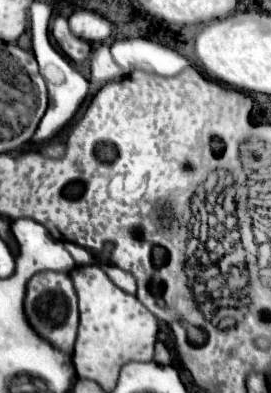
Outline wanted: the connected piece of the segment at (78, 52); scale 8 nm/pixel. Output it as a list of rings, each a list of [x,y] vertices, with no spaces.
[[[57,17],[53,21],[53,27],[51,27],[51,33],[55,37],[55,41],[59,43],[61,51],[73,61],[73,63],[81,63],[89,57],[91,53],[91,45],[87,41],[81,41],[79,37],[75,37],[71,31],[69,31],[69,25],[67,25],[67,19],[65,17]]]

